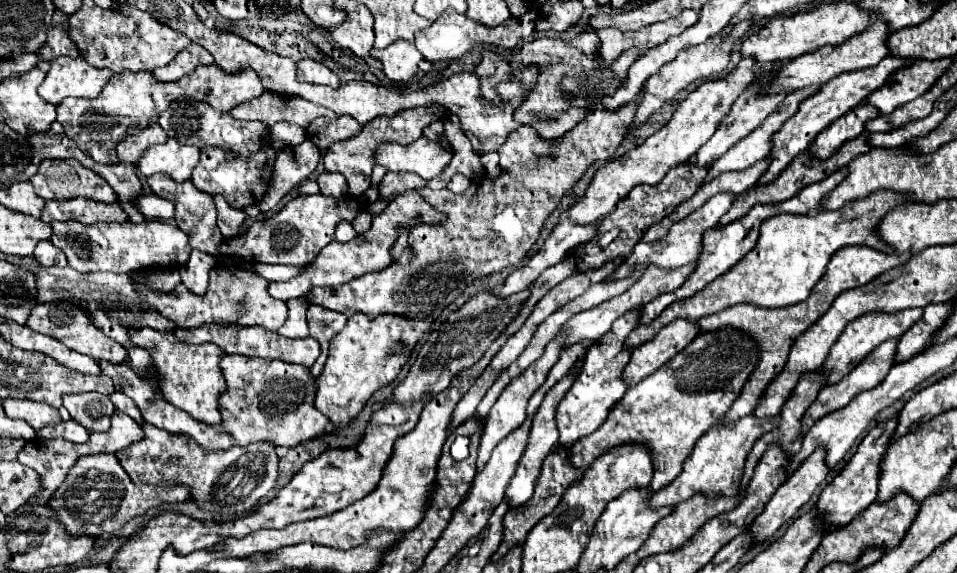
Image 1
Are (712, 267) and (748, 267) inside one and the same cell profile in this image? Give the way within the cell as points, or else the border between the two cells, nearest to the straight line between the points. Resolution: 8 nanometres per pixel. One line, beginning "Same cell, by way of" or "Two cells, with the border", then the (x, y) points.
Two cells, with the border (698, 291), (701, 291), (706, 285), (709, 285), (718, 277), (730, 271), (732, 267), (735, 267), (740, 262), (740, 259), (747, 255), (758, 242)

